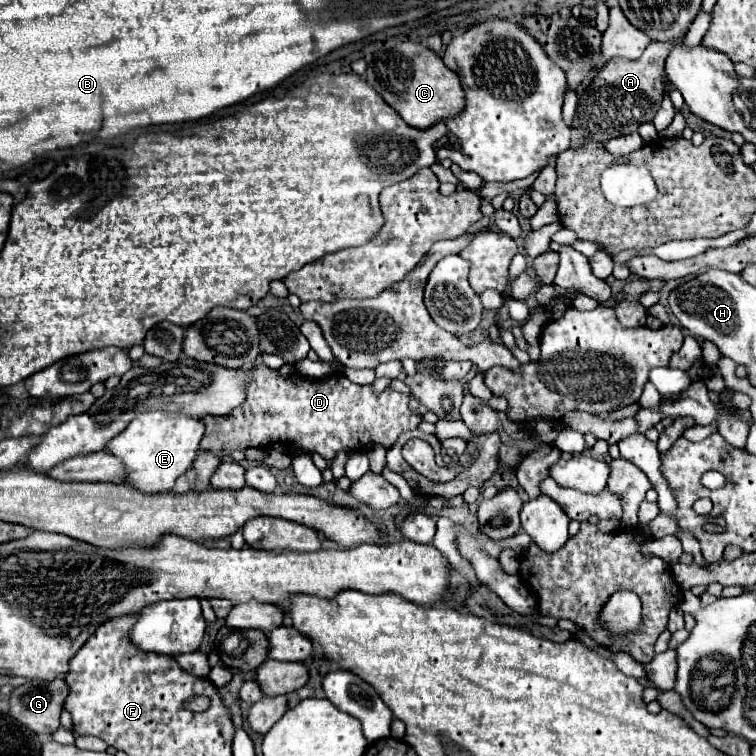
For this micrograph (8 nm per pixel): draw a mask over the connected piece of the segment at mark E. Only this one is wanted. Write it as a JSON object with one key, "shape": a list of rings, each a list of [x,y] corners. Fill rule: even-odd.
{"shape":[[[146,411],[108,441],[108,453],[118,457],[124,465],[124,481],[142,493],[166,493],[172,491],[176,479],[186,473],[198,455],[198,445],[204,435],[204,423],[178,413]]]}

